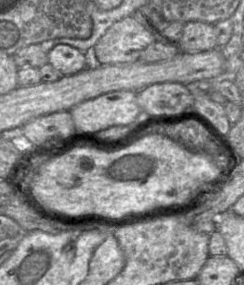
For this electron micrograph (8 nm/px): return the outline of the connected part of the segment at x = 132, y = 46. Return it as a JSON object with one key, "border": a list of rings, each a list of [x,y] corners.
{"border":[[[127,16],[115,22],[93,47],[94,62],[99,65],[126,64],[140,60],[140,54],[155,39],[135,18]]]}

